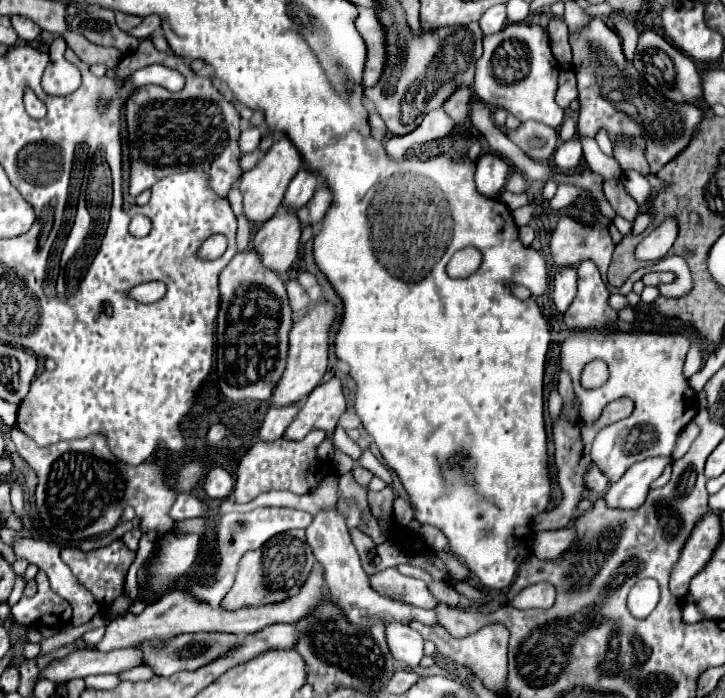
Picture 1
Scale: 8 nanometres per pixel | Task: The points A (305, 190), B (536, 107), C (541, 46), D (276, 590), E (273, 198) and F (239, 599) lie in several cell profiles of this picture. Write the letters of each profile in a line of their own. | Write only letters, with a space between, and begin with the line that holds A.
A
B C
D F
E

